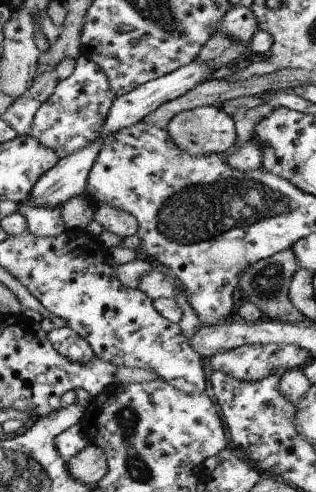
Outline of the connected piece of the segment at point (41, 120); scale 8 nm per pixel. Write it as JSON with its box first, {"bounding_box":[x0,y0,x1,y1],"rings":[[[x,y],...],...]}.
{"bounding_box":[25,54,116,158],"rings":[[[81,54],[75,62],[72,74],[60,80],[47,100],[40,103],[25,134],[34,138],[41,146],[51,149],[57,158],[70,155],[98,139],[104,118],[116,97],[97,64]]]}

